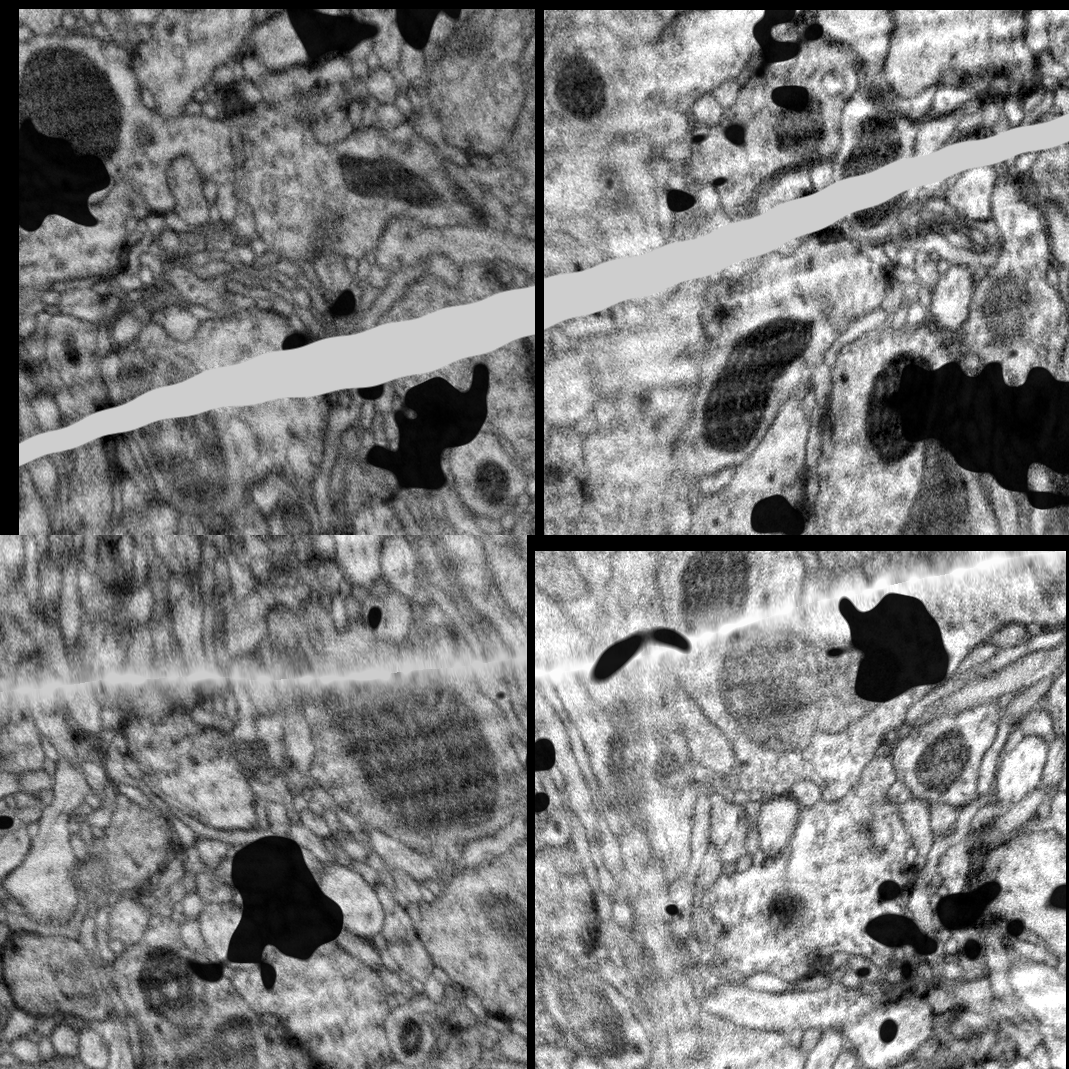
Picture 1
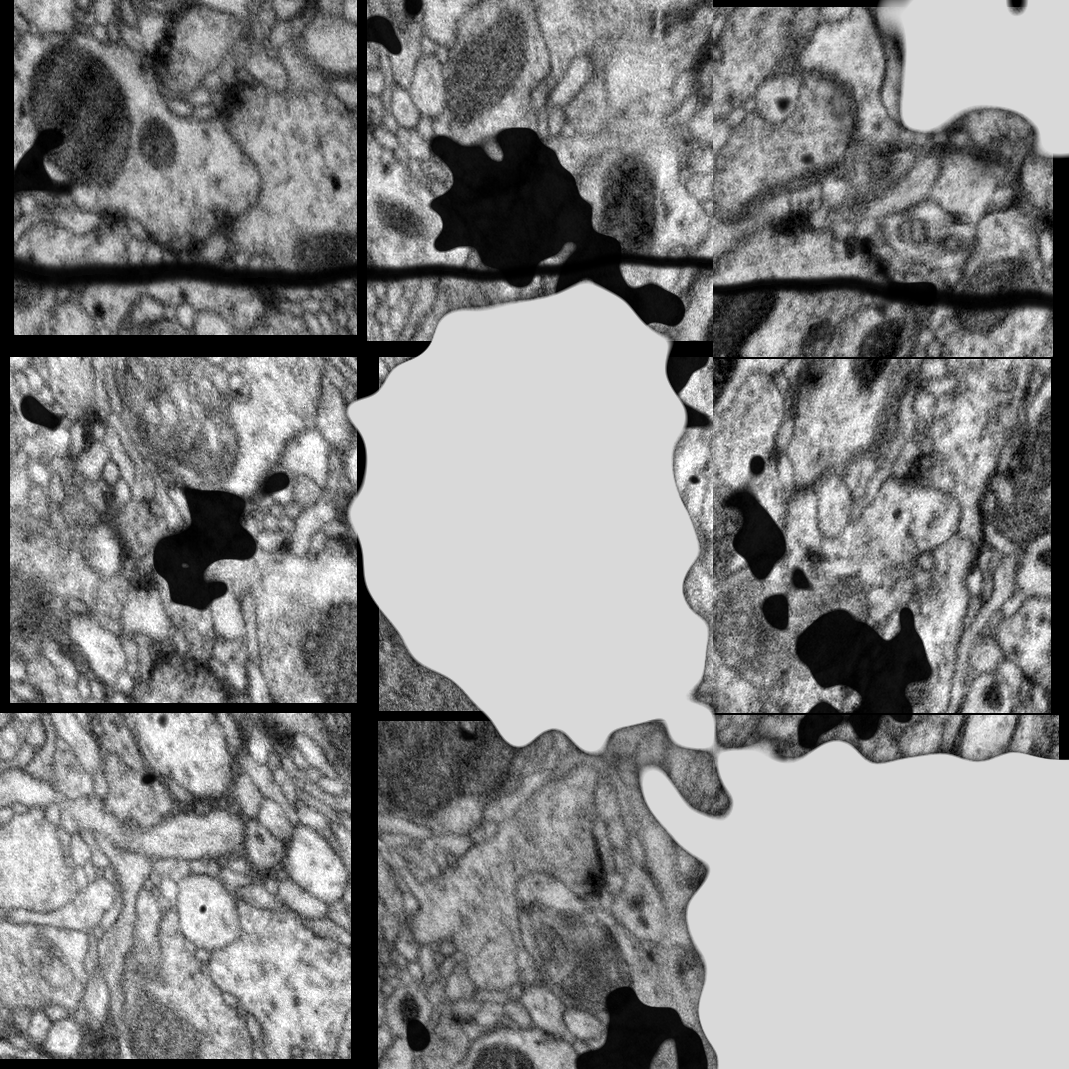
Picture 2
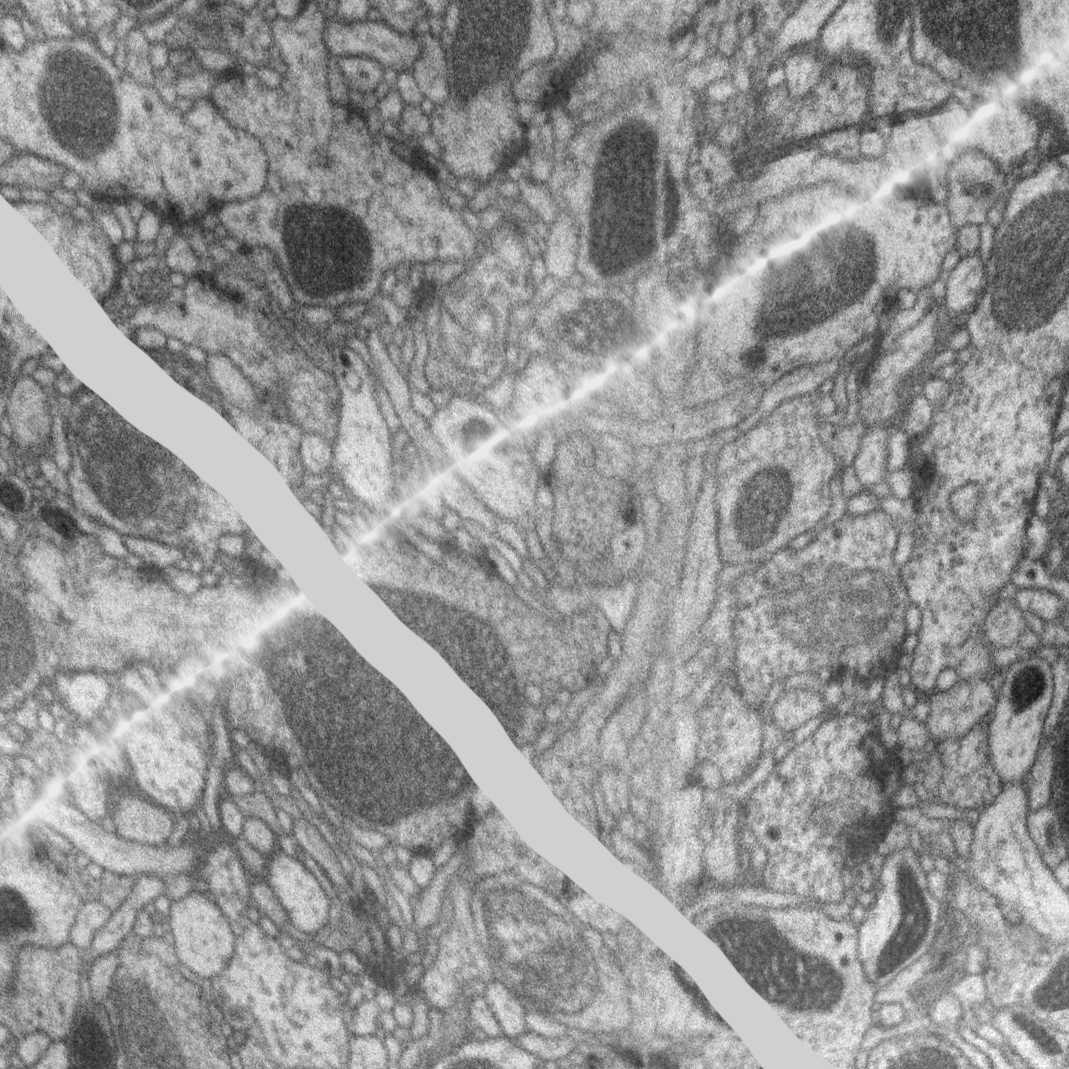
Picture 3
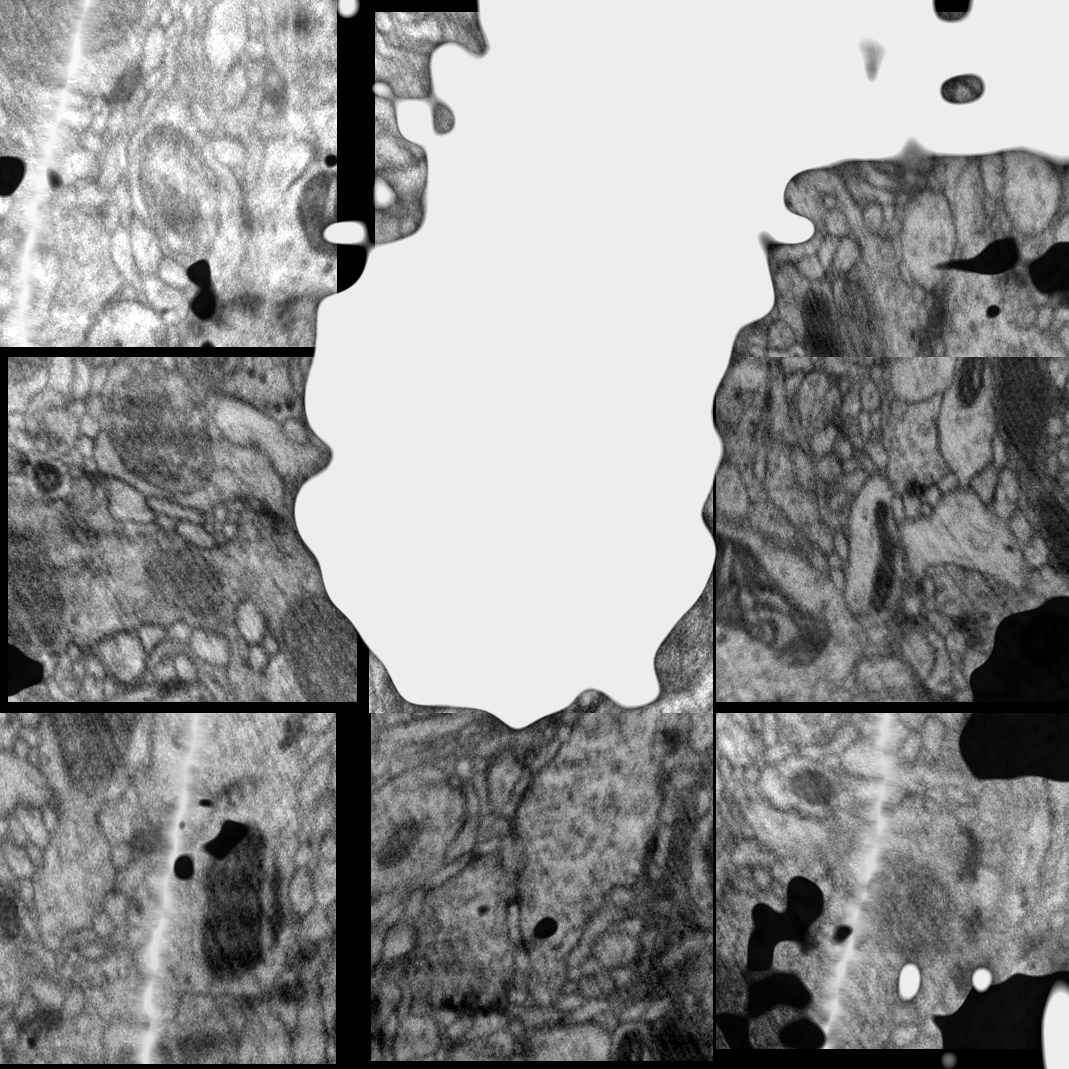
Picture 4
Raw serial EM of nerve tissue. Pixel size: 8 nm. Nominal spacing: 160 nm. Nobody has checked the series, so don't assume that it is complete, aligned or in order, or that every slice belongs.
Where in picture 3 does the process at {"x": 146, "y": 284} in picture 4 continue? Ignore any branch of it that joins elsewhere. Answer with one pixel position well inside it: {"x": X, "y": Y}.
{"x": 549, "y": 1050}

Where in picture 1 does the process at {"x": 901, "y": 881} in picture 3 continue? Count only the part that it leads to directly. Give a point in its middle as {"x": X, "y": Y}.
{"x": 819, "y": 1068}

